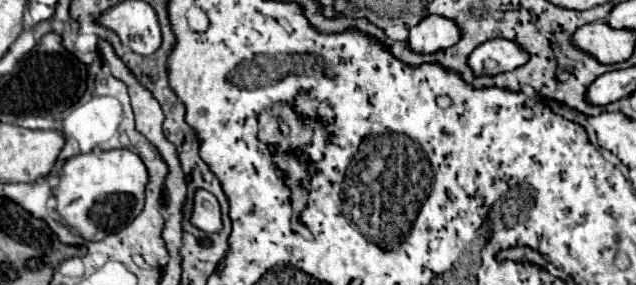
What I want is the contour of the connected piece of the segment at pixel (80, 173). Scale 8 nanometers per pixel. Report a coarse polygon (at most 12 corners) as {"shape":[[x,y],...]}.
{"shape":[[130,150],[62,166],[56,212],[86,242],[144,206],[146,166]]}

